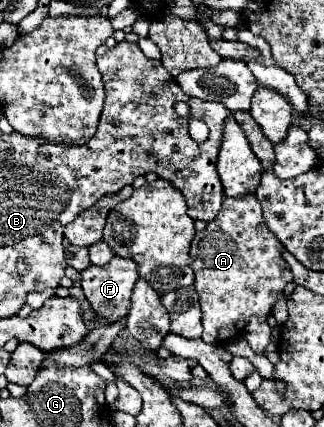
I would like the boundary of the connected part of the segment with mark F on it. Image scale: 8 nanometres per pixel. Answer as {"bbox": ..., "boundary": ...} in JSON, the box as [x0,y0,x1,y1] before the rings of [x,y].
{"bbox":[81,258,137,322],"boundary":[[[111,258],[105,266],[89,266],[81,272],[81,288],[91,308],[107,318],[117,322],[127,316],[131,304],[131,290],[137,282],[137,266],[129,258]]]}

